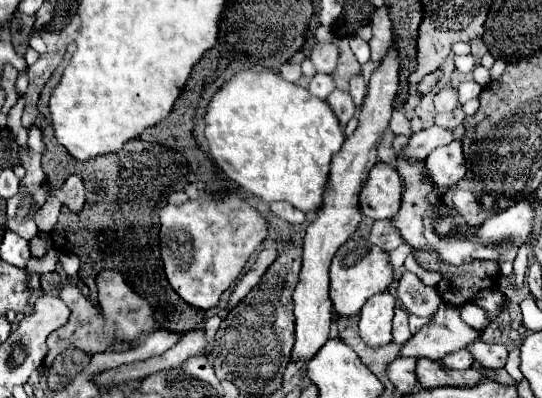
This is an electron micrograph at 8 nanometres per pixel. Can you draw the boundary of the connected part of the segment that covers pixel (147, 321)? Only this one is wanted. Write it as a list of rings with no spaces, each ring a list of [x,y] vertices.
[[[105,270],[97,276],[97,292],[99,292],[97,304],[93,304],[89,296],[85,296],[75,284],[71,282],[63,284],[59,298],[69,306],[71,316],[65,326],[61,326],[47,338],[47,346],[49,346],[49,352],[45,358],[47,368],[51,368],[53,360],[67,348],[79,348],[85,354],[93,356],[97,352],[105,352],[115,342],[137,342],[143,334],[149,334],[155,330],[151,304],[139,294],[135,294],[129,288],[129,284],[123,280],[123,276],[117,274],[115,270]]]

